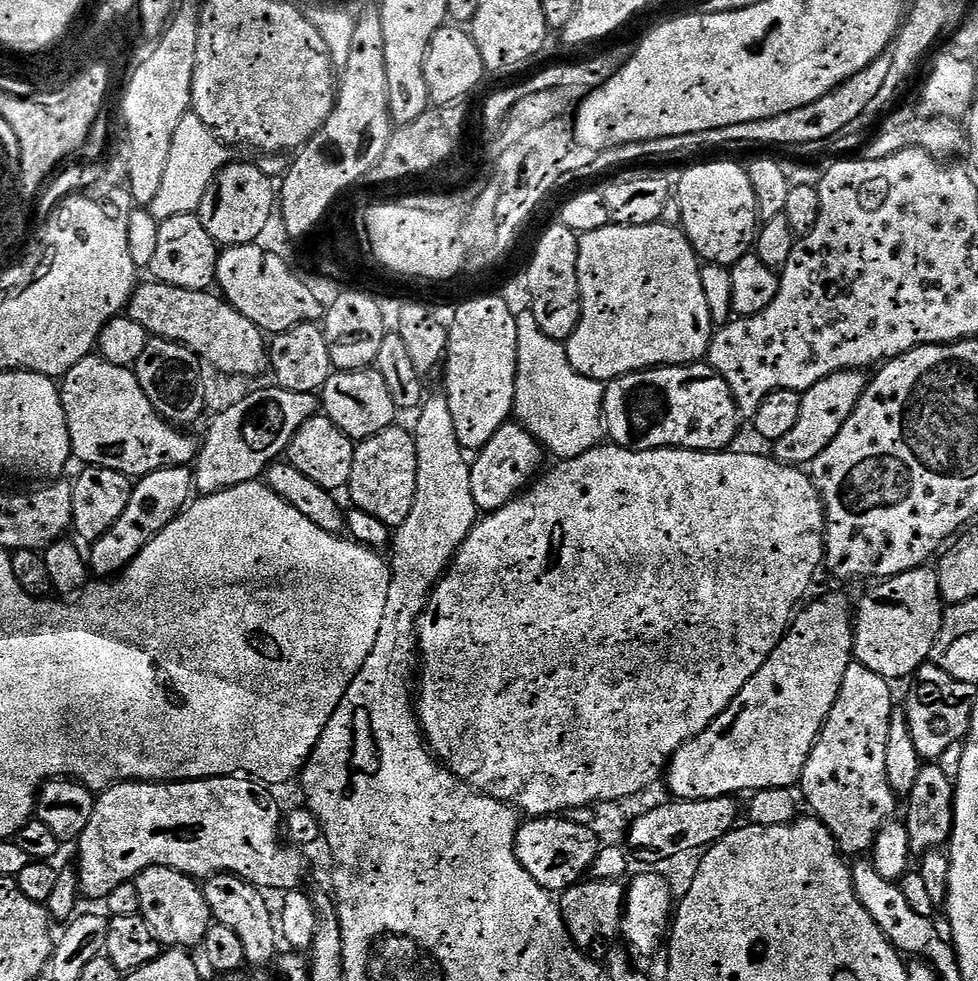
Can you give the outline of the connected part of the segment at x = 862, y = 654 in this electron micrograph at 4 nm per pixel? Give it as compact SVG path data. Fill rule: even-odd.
M931 567L915 568L897 576L887 577L877 588L872 588L860 600L854 612L854 656L862 666L874 670L883 680L897 682L915 677L923 664L929 663L934 642L944 621L946 605L940 596L940 578Z

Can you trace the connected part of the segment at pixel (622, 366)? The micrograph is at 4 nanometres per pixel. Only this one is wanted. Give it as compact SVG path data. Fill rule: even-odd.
M609 222L602 230L583 233L579 237L578 246L578 286L580 287L580 321L574 334L568 337L568 361L578 374L591 380L607 382L616 380L631 372L643 372L645 368L659 368L661 366L675 366L677 364L695 364L703 361L708 355L708 348L712 344L714 325L710 306L706 306L706 293L702 291L702 267L696 252L692 248L687 236L679 227L672 227L661 222L647 224L646 226L630 226L629 224L613 224Z

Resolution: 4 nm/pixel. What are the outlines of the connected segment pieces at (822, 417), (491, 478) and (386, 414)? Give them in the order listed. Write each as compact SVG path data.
M849 370L830 374L822 378L822 382L810 386L800 397L802 410L798 410L798 422L794 425L794 430L790 430L786 438L775 441L775 459L781 464L811 465L818 458L818 454L822 454L822 450L830 446L838 430L842 430L846 418L850 418L850 414L858 406L864 389L868 387L868 381L869 377L863 371Z
M507 422L502 425L471 461L470 494L474 494L477 509L484 514L496 512L517 499L537 479L544 456L546 452L540 441L527 432L523 424Z
M375 367L353 372L333 371L322 389L322 412L356 442L368 440L374 434L393 427L395 420L392 419L398 415L394 398L390 398L390 389L386 387L386 378L382 378Z

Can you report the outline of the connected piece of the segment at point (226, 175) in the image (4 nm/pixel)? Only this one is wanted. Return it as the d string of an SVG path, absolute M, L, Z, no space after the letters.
M229 162L215 178L211 200L212 209L199 213L202 226L206 234L214 238L216 245L233 248L239 244L255 244L261 239L259 236L267 230L268 223L272 220L272 211L277 211L278 188L273 177L266 175L255 163Z

